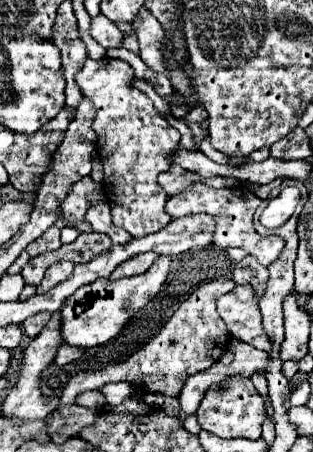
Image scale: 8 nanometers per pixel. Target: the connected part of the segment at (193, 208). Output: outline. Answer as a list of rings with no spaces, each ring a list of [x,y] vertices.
[[[197,182],[189,190],[169,198],[167,206],[165,206],[165,212],[169,216],[173,216],[173,218],[199,214],[199,212],[213,214],[217,218],[213,244],[217,248],[221,248],[221,250],[225,250],[225,248],[243,248],[247,254],[255,256],[263,266],[269,266],[271,262],[275,262],[275,258],[279,256],[279,252],[285,246],[285,242],[279,236],[261,236],[261,234],[255,232],[253,214],[255,214],[259,204],[261,204],[261,198],[257,198],[247,188],[221,188],[221,190],[215,190],[215,188],[209,188],[209,186],[201,184],[201,182]]]

